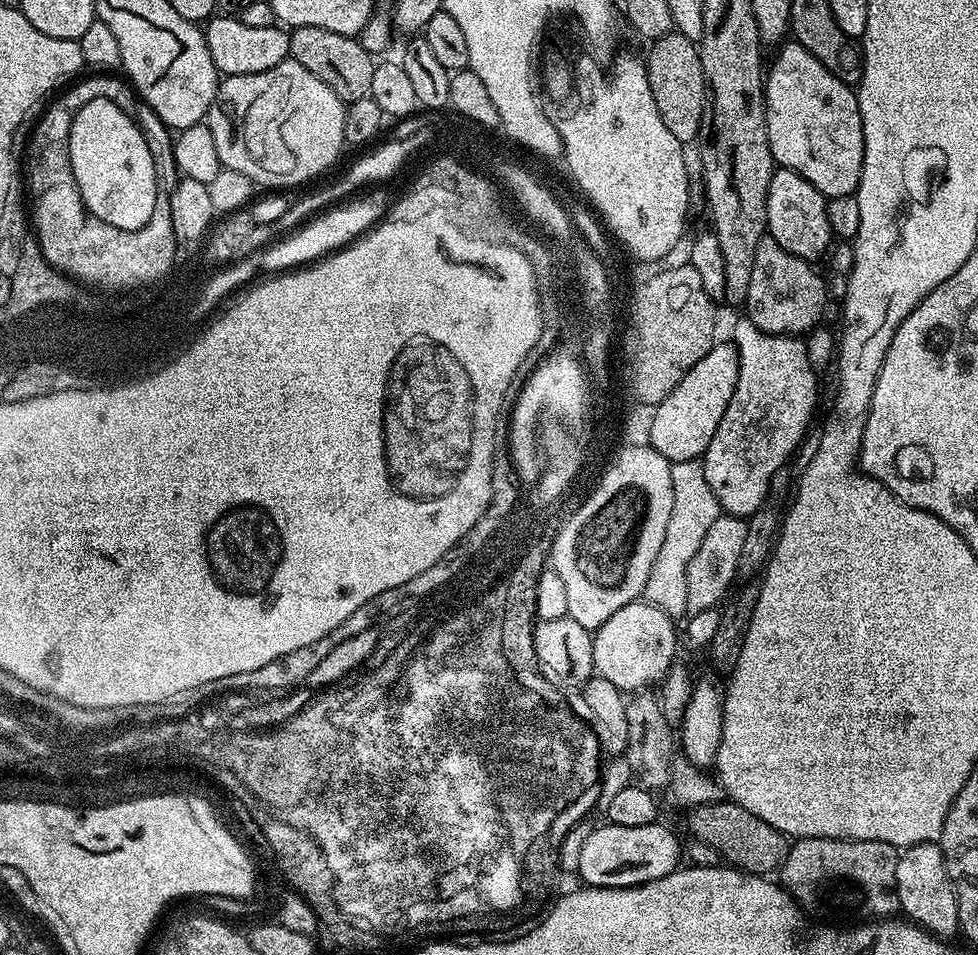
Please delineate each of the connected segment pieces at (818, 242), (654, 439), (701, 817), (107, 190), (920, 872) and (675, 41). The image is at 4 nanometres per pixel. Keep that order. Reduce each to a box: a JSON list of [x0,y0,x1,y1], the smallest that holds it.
[[766,167,834,262],[646,343,740,463],[687,798,790,877],[68,98,156,230],[896,843,960,938],[644,30,708,146]]

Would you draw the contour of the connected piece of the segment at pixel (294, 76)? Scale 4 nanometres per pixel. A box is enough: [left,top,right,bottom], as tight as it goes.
[206,58,345,190]

